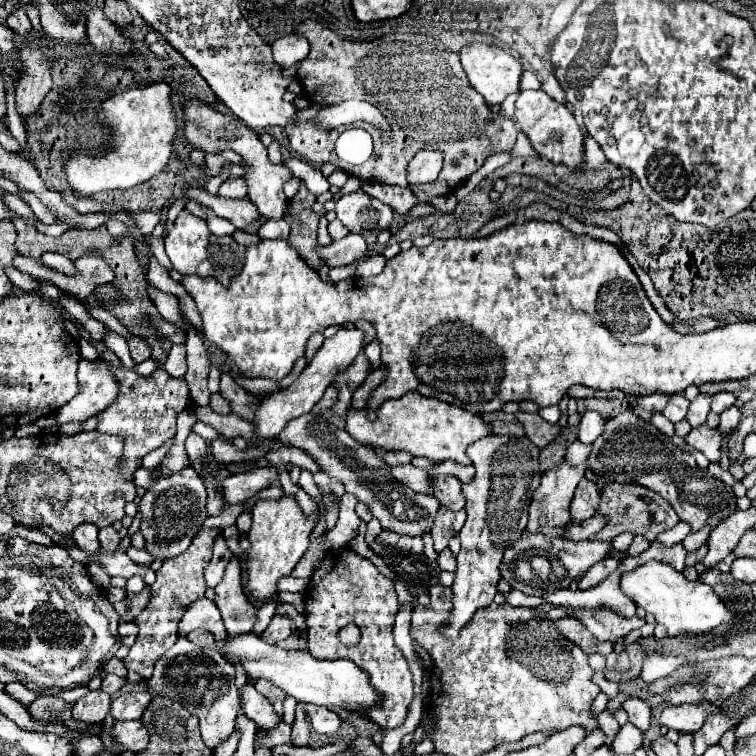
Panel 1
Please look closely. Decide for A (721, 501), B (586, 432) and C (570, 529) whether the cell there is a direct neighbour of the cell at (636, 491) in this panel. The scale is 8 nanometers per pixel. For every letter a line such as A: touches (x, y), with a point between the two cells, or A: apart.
A: touches (654, 492)
B: apart
C: touches (602, 527)

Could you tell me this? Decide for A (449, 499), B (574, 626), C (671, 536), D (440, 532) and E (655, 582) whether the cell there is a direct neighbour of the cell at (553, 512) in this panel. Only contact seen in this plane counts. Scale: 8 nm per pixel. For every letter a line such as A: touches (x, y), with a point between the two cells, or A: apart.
A: apart
B: apart
C: apart
D: apart
E: apart

